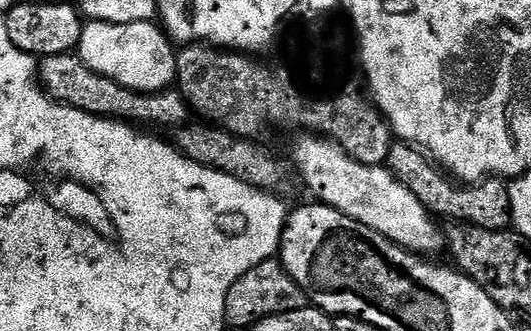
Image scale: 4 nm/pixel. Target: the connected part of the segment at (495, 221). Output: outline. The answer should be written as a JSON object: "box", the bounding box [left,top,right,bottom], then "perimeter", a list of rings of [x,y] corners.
{"box":[384,139,511,231],"perimeter":[[[400,139],[394,140],[389,149],[384,168],[396,181],[403,183],[403,187],[407,187],[407,191],[411,191],[411,195],[415,195],[415,199],[419,199],[434,218],[446,217],[446,222],[468,223],[487,231],[510,228],[511,195],[509,185],[502,178],[487,177],[476,183],[454,183],[422,150]]]}

